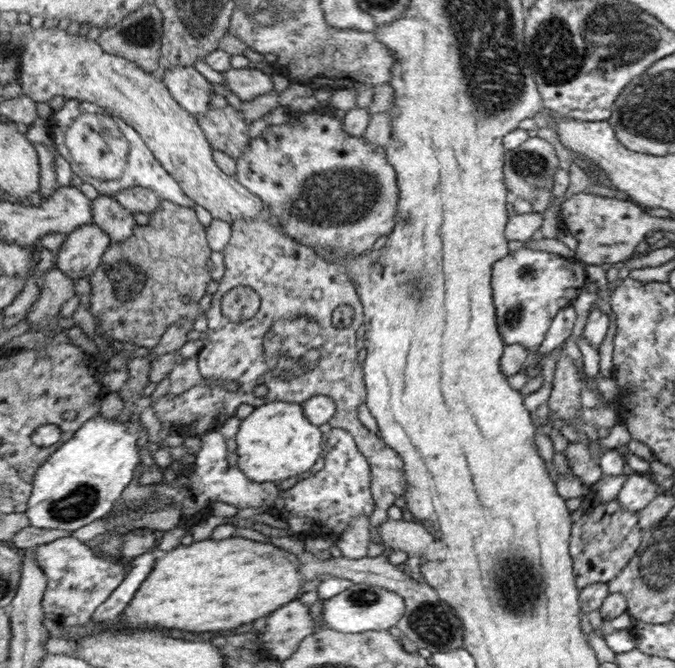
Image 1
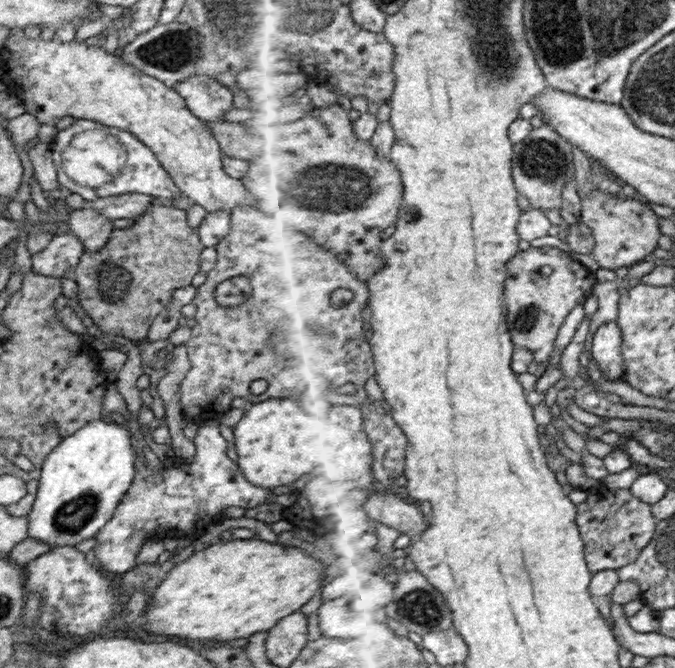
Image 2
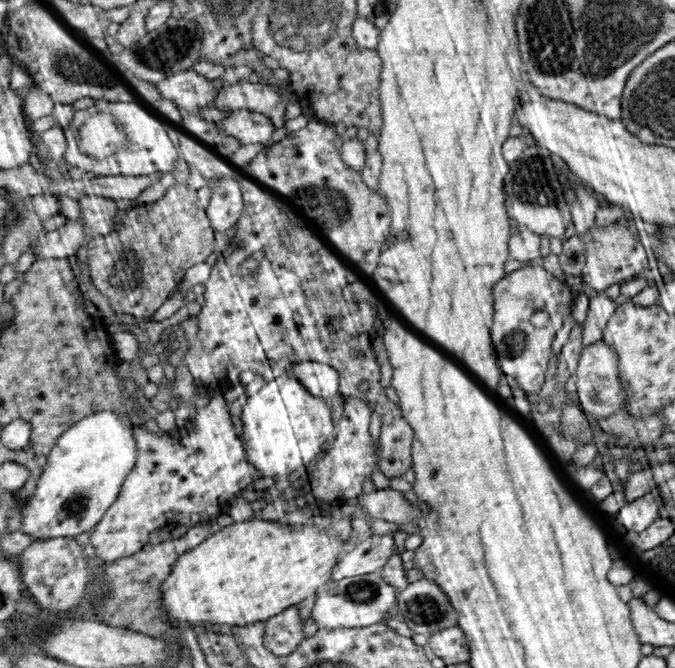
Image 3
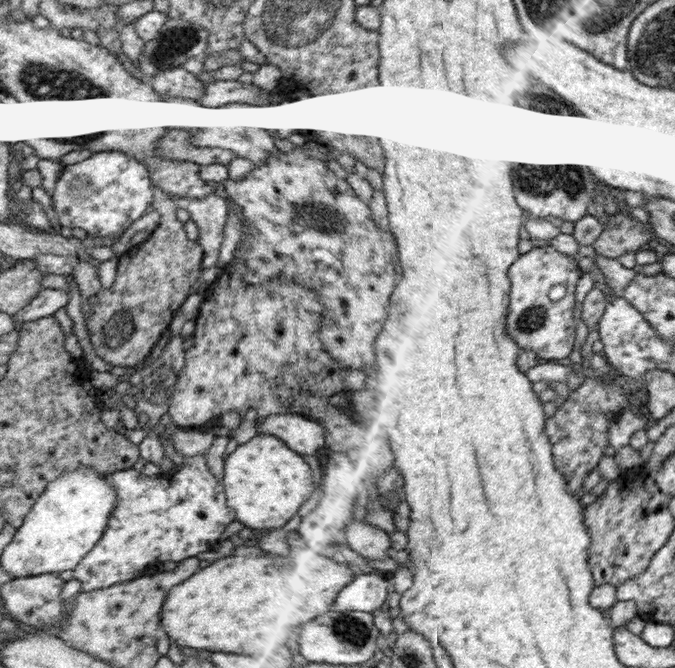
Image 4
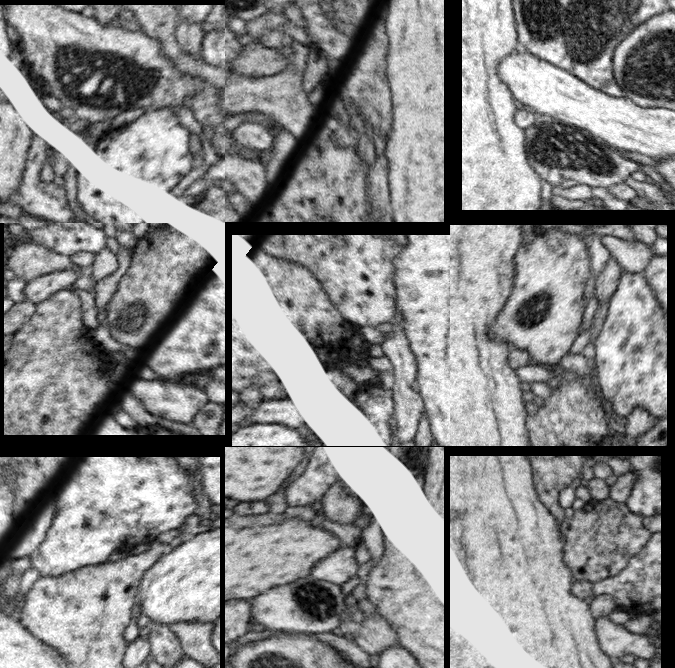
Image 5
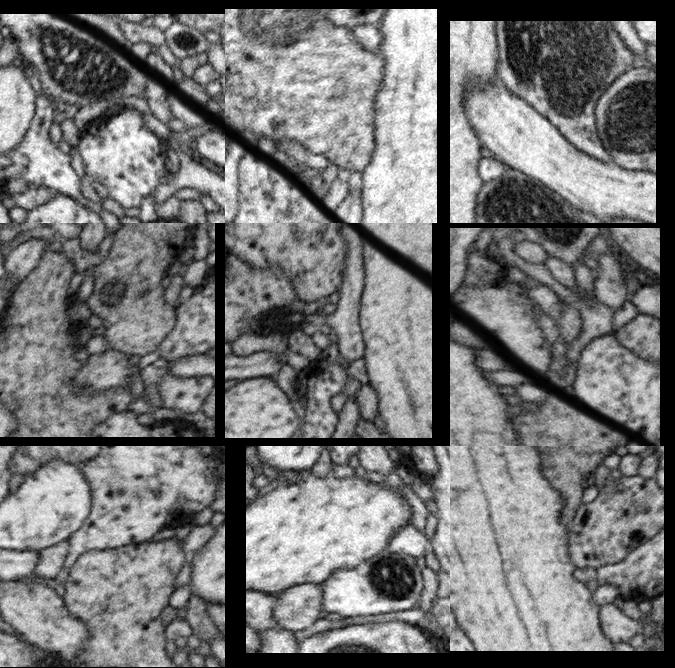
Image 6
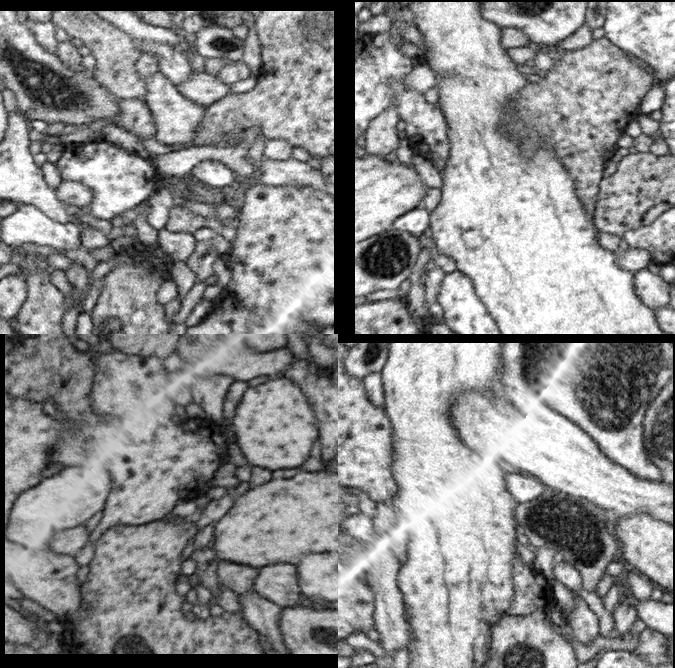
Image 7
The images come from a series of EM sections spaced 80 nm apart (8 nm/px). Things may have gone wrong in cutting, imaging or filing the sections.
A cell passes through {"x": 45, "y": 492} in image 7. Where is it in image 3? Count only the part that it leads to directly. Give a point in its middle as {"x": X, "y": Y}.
{"x": 86, "y": 471}

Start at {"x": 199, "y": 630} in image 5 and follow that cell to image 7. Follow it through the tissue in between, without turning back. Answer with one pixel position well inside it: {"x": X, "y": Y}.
{"x": 238, "y": 578}

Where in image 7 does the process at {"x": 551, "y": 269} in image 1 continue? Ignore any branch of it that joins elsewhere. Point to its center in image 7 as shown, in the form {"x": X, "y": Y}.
{"x": 532, "y": 665}

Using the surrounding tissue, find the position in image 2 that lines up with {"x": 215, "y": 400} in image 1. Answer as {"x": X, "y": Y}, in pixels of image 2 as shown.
{"x": 210, "y": 395}

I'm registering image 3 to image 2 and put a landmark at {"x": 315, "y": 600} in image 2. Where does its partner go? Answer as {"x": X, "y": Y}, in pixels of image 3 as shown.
{"x": 318, "y": 587}

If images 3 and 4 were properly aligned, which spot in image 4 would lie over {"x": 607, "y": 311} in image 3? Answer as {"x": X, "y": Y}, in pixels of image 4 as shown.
{"x": 622, "y": 280}

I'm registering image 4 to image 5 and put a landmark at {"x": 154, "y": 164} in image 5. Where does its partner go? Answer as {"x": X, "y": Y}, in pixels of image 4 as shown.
{"x": 116, "y": 197}

